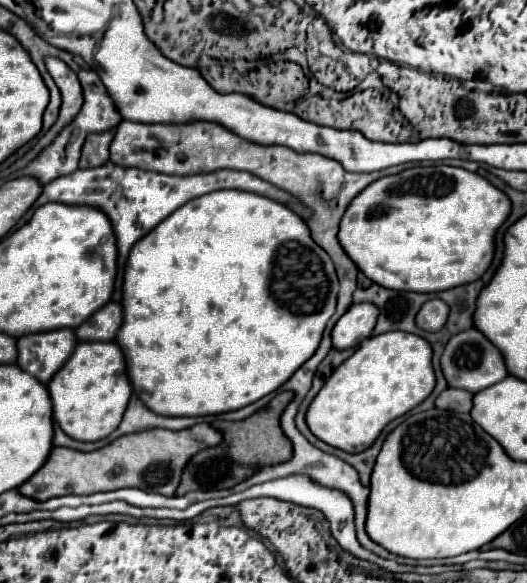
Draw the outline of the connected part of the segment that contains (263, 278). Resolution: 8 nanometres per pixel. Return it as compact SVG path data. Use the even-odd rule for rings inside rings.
M216 190L212 194L204 194L184 204L180 210L170 214L160 226L156 226L150 234L140 238L136 246L132 246L124 272L124 298L122 298L124 324L118 330L116 344L120 344L126 356L128 376L132 380L134 392L152 412L162 416L208 416L208 414L232 412L278 390L288 378L292 378L292 374L308 358L312 358L312 354L316 352L322 340L328 320L336 312L336 296L338 296L338 278L332 258L312 240L306 222L296 212L292 212L290 208L286 208L284 204L272 198L264 198L262 194L252 194L244 190Z

